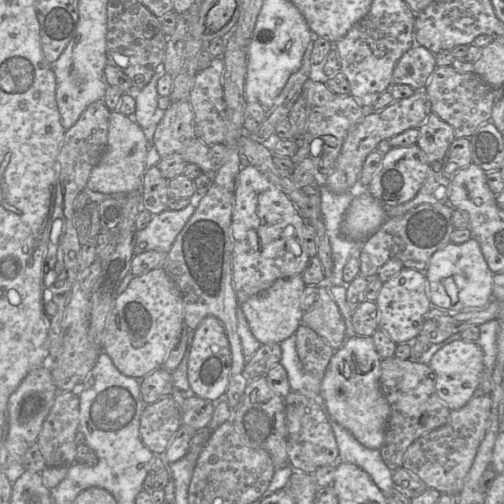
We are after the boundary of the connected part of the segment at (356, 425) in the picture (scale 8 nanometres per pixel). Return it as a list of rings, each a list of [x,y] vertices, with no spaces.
[[[372,336],[346,338],[332,355],[320,384],[321,403],[330,419],[348,430],[363,446],[379,450],[390,418],[390,406],[380,386],[381,360]]]

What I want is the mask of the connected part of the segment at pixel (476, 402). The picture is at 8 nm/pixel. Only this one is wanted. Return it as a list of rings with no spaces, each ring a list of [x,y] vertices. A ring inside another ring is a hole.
[[[477,388],[466,405],[450,412],[446,424],[419,437],[408,447],[403,456],[402,467],[417,475],[428,488],[434,488],[441,494],[458,496],[485,437],[491,407],[491,395]]]

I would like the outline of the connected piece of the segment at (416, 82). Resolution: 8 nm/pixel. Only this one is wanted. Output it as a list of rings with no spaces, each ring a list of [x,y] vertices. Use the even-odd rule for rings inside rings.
[[[415,43],[396,63],[392,82],[424,90],[436,67],[435,54]]]

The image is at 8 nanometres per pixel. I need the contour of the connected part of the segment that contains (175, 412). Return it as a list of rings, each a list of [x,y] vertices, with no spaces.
[[[165,396],[145,406],[140,419],[142,442],[154,455],[163,454],[181,425],[179,405]]]

